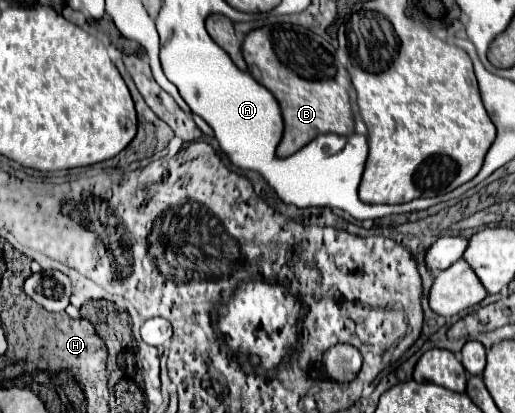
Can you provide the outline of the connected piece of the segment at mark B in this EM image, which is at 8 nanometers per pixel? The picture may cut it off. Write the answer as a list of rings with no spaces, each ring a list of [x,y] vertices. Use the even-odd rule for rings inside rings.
[[[268,25],[244,37],[242,55],[254,79],[280,103],[284,135],[276,147],[278,157],[292,155],[320,133],[350,135],[354,131],[348,101],[350,79],[336,59],[336,49],[326,39],[300,25]]]

